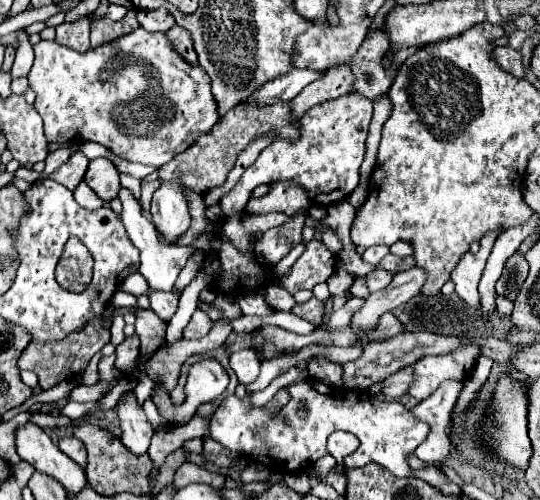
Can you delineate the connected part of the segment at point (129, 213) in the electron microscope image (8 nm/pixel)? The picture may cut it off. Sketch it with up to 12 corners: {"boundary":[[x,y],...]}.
{"boundary":[[125,188],[121,222],[141,252],[149,290],[175,292],[179,270],[195,250],[219,252],[201,234],[187,246],[161,244],[139,202]]}

